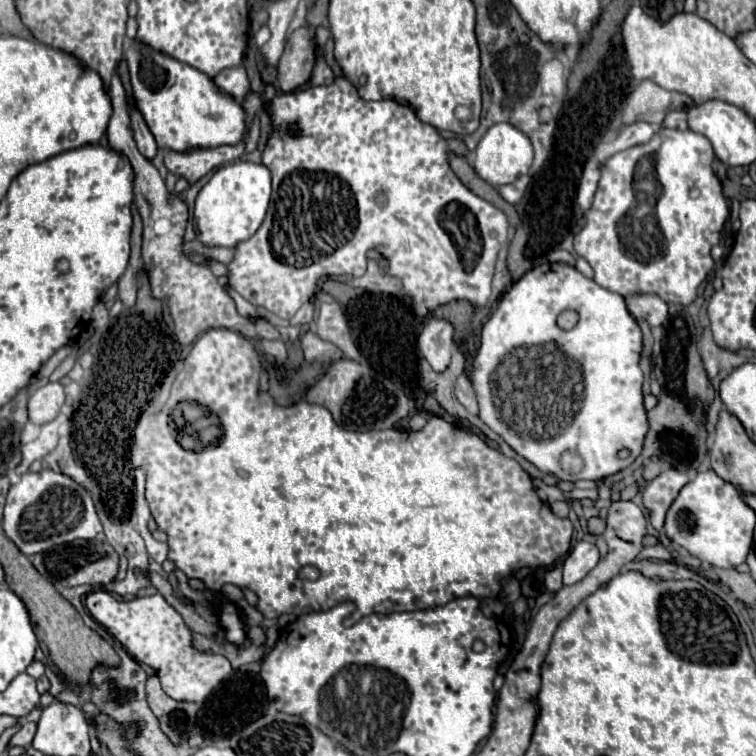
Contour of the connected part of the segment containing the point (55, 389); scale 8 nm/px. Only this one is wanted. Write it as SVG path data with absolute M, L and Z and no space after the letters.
M46 383L28 397L28 419L36 425L52 421L64 405L64 389L60 383Z

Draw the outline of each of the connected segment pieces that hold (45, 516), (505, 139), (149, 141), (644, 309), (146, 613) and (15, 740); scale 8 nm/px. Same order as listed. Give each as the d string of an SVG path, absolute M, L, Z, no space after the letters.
M42 469L40 473L28 471L16 485L10 487L6 495L2 527L16 547L28 557L74 539L94 539L96 533L102 531L90 493L70 477L52 469Z
M496 123L486 131L486 135L480 139L476 147L474 169L480 179L484 179L494 187L500 187L514 183L520 175L526 175L532 165L532 159L534 159L534 151L530 139L510 123Z
M132 109L130 111L130 125L132 125L132 131L134 131L134 141L138 145L138 151L148 159L152 161L158 153L158 145L144 121L144 117L138 113L138 109Z
M636 293L636 297L624 297L626 309L634 319L644 317L650 325L662 325L668 317L668 305L650 293Z
M98 589L88 593L84 603L90 615L100 621L100 625L104 625L136 661L146 663L156 671L164 693L176 701L204 701L232 673L226 657L200 653L192 647L192 635L184 619L158 593L122 601L106 589Z
M24 721L22 727L20 727L20 731L12 737L10 747L14 747L14 745L22 745L22 747L30 745L32 739L34 739L34 733L36 733L36 723L32 723L32 721Z

